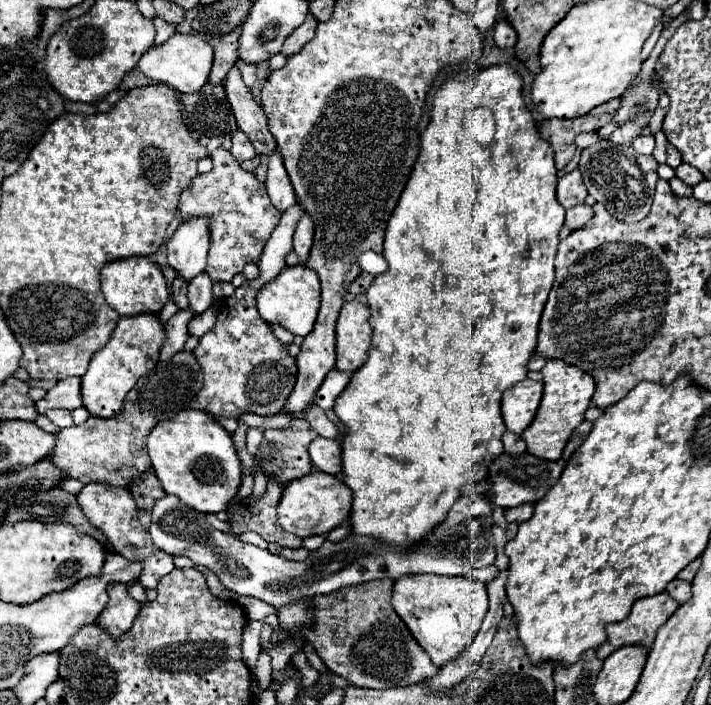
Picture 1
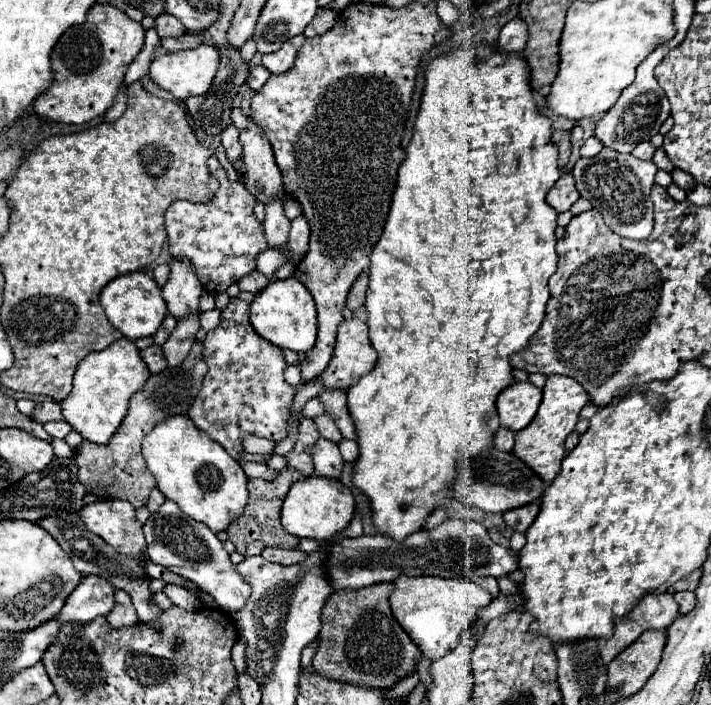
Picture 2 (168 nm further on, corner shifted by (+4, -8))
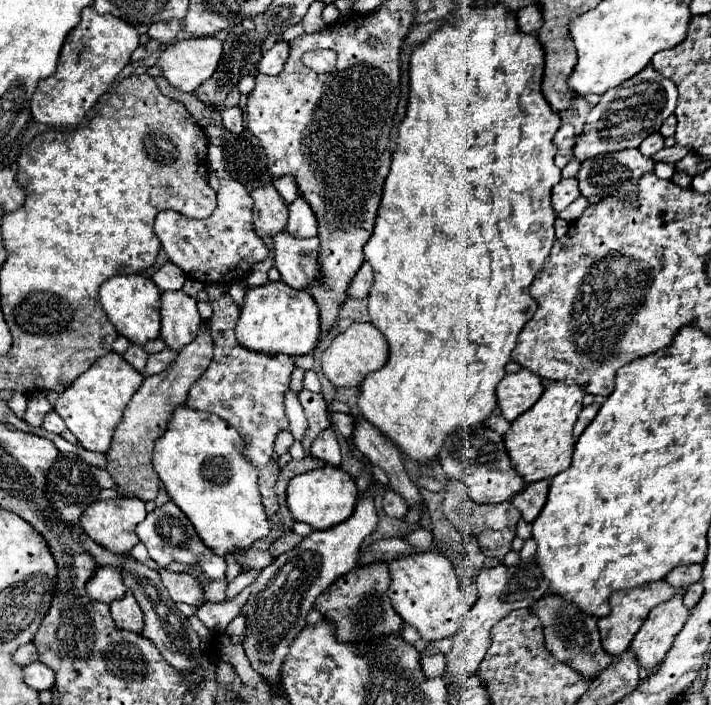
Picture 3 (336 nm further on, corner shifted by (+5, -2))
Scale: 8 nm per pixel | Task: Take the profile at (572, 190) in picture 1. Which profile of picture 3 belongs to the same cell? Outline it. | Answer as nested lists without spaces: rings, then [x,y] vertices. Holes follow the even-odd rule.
[[[565,178],[565,180],[561,180],[559,184],[553,186],[553,210],[561,212],[573,200],[577,200],[579,196],[581,196],[581,192],[577,188],[577,178]]]

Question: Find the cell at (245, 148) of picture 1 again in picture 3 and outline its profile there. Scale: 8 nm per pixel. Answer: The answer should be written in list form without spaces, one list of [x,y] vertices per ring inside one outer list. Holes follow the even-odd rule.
[[[233,106],[233,108],[225,108],[221,112],[221,120],[223,120],[223,126],[229,130],[229,132],[243,132],[245,126],[243,126],[243,112],[239,106]]]

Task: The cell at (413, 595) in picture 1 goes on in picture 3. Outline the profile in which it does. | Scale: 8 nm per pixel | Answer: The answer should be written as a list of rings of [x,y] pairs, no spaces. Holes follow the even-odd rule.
[[[421,552],[415,558],[391,560],[389,572],[393,582],[387,594],[393,608],[405,624],[413,626],[419,632],[421,640],[425,642],[453,636],[455,630],[461,626],[465,614],[477,600],[475,588],[461,590],[453,562],[439,552]]]

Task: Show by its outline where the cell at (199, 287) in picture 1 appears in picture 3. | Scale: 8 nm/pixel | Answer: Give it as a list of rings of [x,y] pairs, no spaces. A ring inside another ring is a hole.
[[[163,348],[159,354],[151,354],[149,362],[147,362],[147,368],[143,370],[143,374],[151,376],[151,374],[157,374],[157,372],[165,370],[177,358],[177,354],[179,354],[179,350],[169,350],[169,348]]]

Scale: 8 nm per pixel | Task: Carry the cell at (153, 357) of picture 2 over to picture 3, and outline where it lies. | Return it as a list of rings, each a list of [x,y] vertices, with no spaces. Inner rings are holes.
[[[133,344],[125,354],[125,360],[133,366],[133,368],[137,368],[137,370],[145,370],[145,362],[147,362],[147,354],[145,354],[145,350],[143,350],[143,346],[137,346],[137,344]]]

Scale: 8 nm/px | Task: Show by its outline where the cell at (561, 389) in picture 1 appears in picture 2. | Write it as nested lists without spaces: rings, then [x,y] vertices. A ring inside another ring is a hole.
[[[548,376],[546,386],[542,390],[544,390],[544,398],[538,408],[538,414],[524,430],[516,434],[516,444],[512,448],[512,454],[518,456],[522,462],[526,462],[544,482],[550,484],[558,476],[560,464],[566,456],[564,440],[574,430],[580,418],[580,410],[588,402],[588,396],[584,388],[574,378],[568,376]]]

